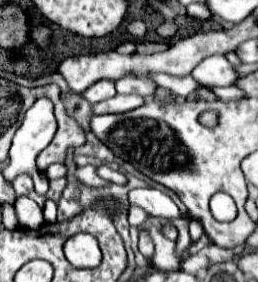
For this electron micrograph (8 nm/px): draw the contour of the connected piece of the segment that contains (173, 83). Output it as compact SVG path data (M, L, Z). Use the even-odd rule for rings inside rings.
M153 74L153 76L147 76L147 78L157 82L159 86L165 86L165 88L173 90L175 94L179 94L183 98L187 98L195 88L199 88L199 84L191 76L177 78L177 76L169 76L169 74Z

